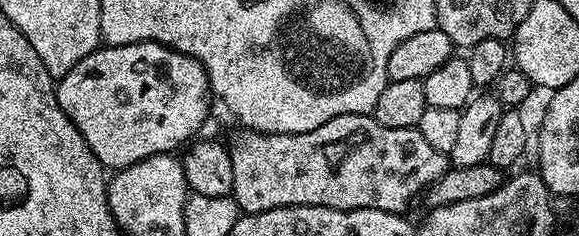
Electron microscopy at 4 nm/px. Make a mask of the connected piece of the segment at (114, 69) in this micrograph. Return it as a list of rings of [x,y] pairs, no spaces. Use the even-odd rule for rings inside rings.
[[[133,41],[130,45],[106,45],[95,49],[80,59],[72,71],[57,78],[56,92],[64,115],[74,121],[96,159],[110,171],[123,169],[152,155],[181,150],[205,123],[210,113],[210,97],[212,101],[205,67],[187,53],[177,53],[155,41]]]

